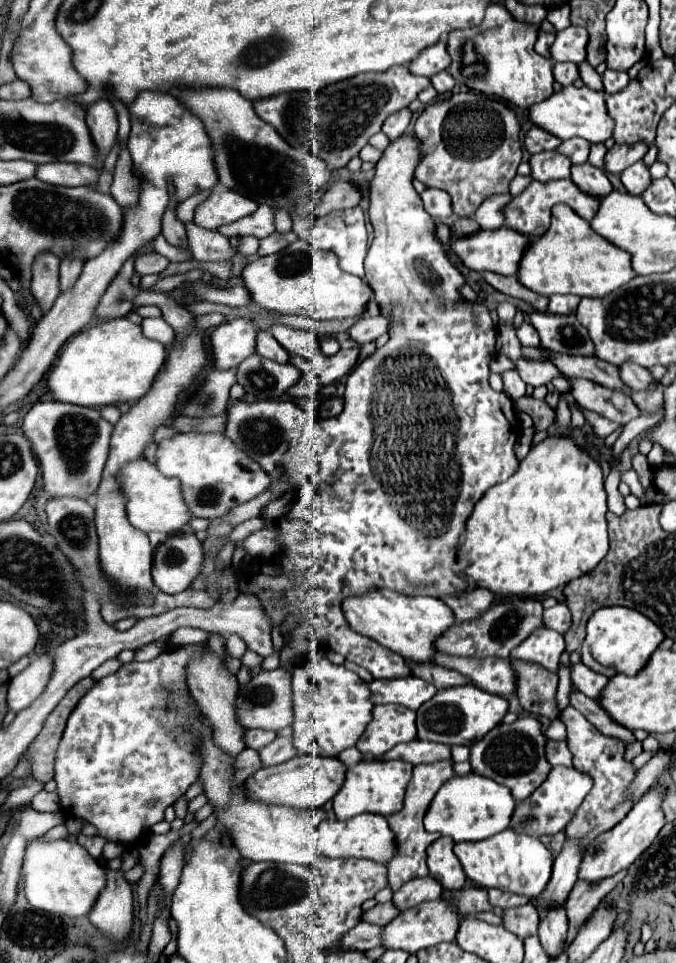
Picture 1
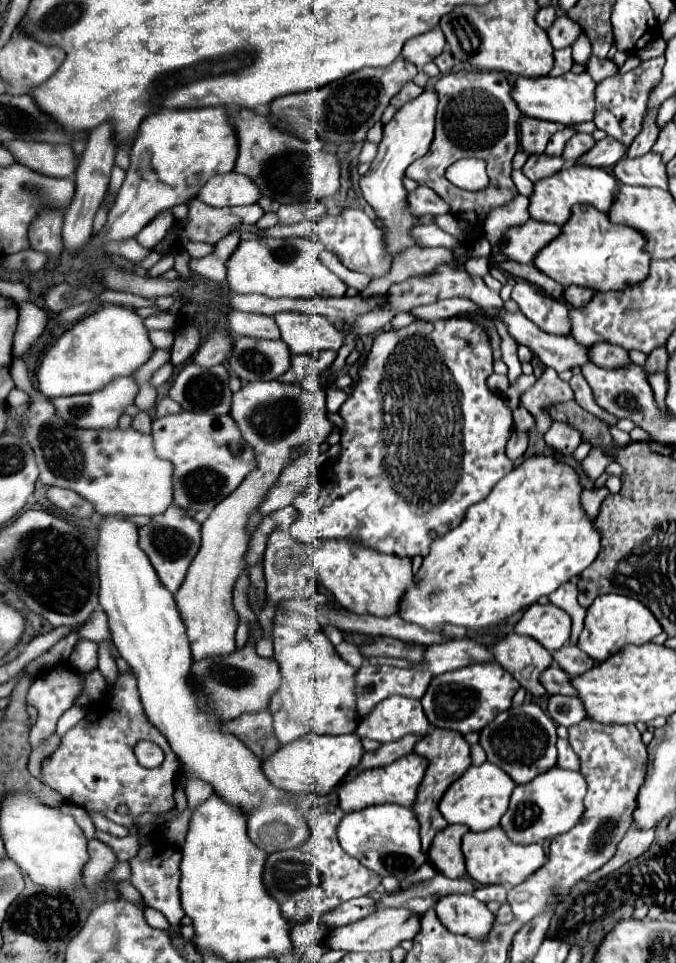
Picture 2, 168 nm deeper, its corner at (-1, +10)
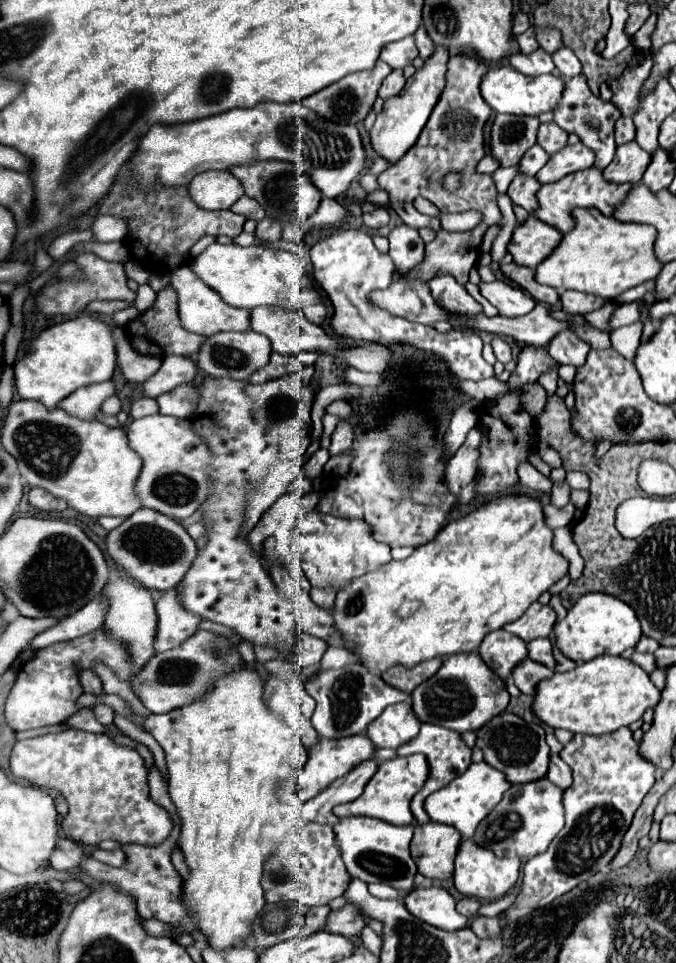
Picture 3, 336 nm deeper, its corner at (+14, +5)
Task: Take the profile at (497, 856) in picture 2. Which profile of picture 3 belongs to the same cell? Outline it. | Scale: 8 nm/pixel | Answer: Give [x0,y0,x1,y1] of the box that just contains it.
[453,840,521,900]

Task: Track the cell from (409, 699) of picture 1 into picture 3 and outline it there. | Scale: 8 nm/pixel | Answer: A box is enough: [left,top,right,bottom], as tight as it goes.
[305,664,409,738]

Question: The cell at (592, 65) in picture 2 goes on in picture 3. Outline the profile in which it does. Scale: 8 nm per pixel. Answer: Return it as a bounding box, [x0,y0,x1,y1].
[553,48,581,78]

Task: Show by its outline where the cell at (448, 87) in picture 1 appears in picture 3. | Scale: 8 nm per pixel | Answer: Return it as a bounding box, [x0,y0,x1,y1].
[415,26,435,60]

